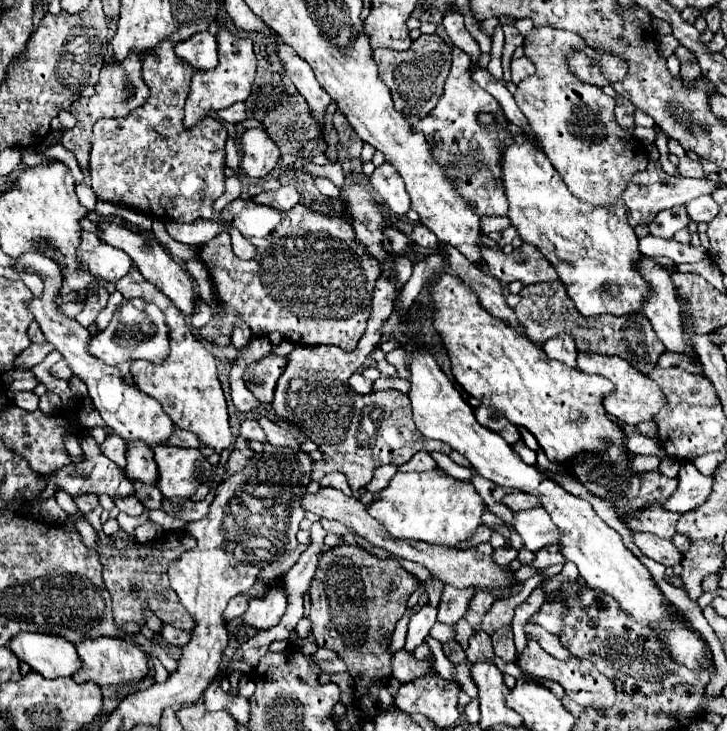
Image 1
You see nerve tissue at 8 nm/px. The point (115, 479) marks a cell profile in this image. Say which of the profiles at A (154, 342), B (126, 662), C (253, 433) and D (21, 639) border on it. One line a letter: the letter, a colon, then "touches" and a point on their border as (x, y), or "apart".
A: apart
B: apart
C: apart
D: apart

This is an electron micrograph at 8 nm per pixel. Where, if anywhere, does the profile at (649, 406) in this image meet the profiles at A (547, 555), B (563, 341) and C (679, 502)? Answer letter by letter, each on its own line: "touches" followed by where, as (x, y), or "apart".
A: apart
B: touches (576, 359)
C: apart

